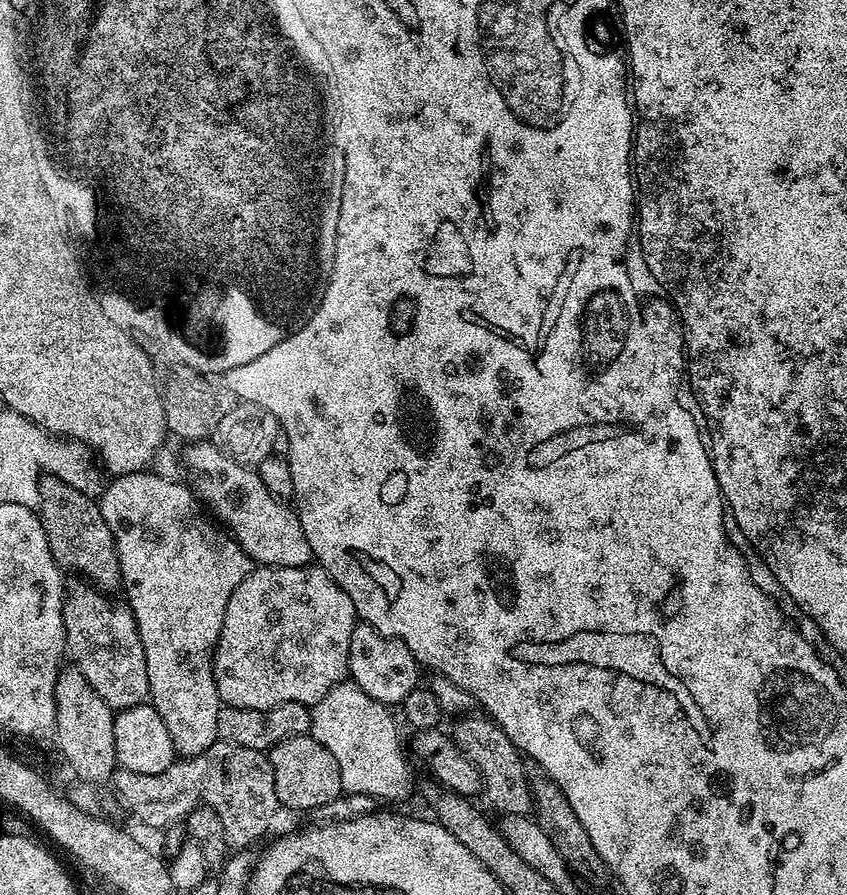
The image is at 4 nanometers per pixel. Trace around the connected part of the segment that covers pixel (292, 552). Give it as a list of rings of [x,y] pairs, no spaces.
[[[208,440],[193,441],[185,448],[184,462],[191,472],[189,481],[195,495],[210,510],[216,510],[217,516],[253,563],[302,566],[313,561],[297,511],[270,494],[253,467],[230,459]]]

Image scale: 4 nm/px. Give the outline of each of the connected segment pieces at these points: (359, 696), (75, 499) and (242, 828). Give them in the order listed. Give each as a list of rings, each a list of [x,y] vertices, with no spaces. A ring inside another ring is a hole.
[[[346,678],[311,709],[309,733],[334,755],[345,793],[366,794],[378,800],[402,800],[411,794],[414,786],[412,772],[387,705],[369,698],[357,683]]]
[[[41,475],[38,515],[50,542],[50,554],[61,570],[77,572],[90,585],[101,590],[120,588],[120,563],[116,543],[102,518],[99,503],[91,495],[52,475]]]
[[[217,739],[210,750],[181,759],[179,764],[181,786],[190,795],[200,796],[196,798],[218,810],[229,849],[251,849],[252,843],[271,826],[276,811],[281,807],[274,790],[274,770],[267,755]]]

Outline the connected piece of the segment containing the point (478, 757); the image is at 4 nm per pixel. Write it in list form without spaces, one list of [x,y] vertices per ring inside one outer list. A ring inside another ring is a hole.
[[[464,714],[453,728],[450,728],[452,740],[474,762],[474,766],[480,772],[484,783],[483,795],[488,795],[488,800],[504,816],[528,816],[533,811],[534,801],[532,791],[528,785],[528,773],[524,770],[522,754],[510,742],[503,728],[495,720],[485,715],[472,716]]]

